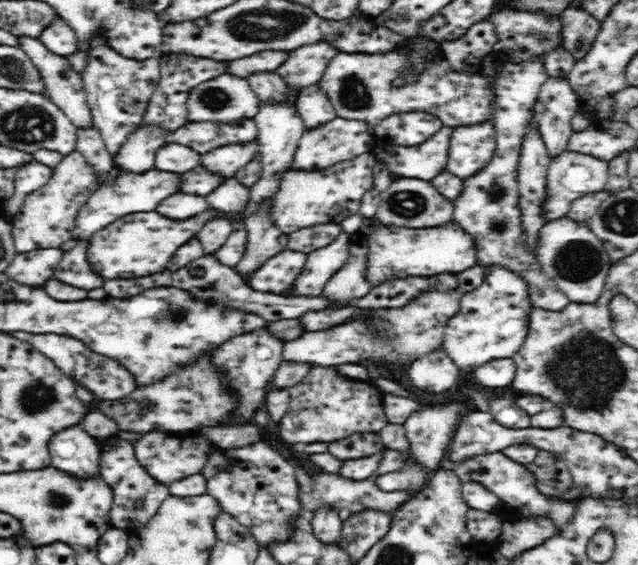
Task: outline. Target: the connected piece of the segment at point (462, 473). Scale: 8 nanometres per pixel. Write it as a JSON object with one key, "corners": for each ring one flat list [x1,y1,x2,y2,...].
{"corners":[[502,451,496,453,486,453,486,455,478,455,472,457,468,463,464,463,464,467,468,469,460,469,455,465,448,466,458,478,462,479,461,482,478,481,485,488,488,488,492,493,499,497,498,507,494,510,496,514,502,519,503,522,526,519,537,515,538,517,547,517,552,520,555,525,555,533,562,531,564,525,568,525,574,509,576,509,577,500,556,500,552,496,542,494,536,488,536,480,524,465,520,465,517,461,512,461,510,457,506,457]]}

